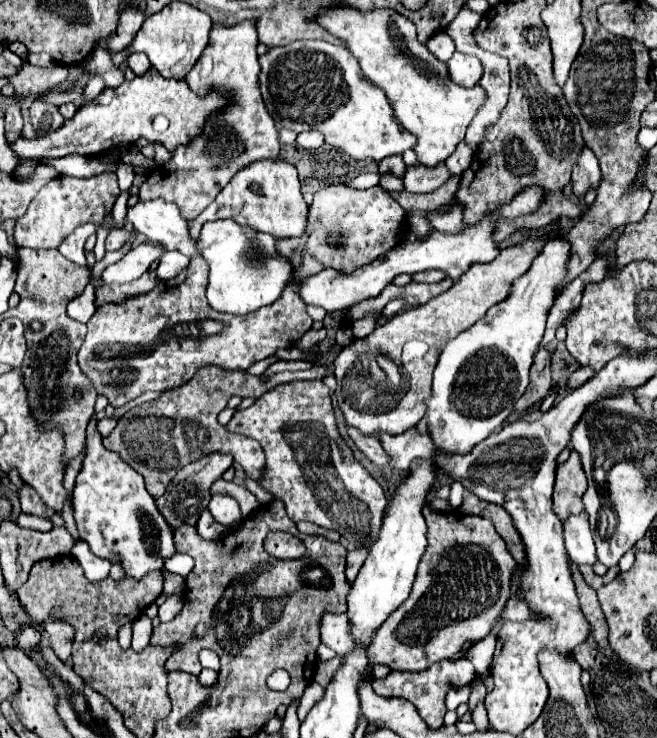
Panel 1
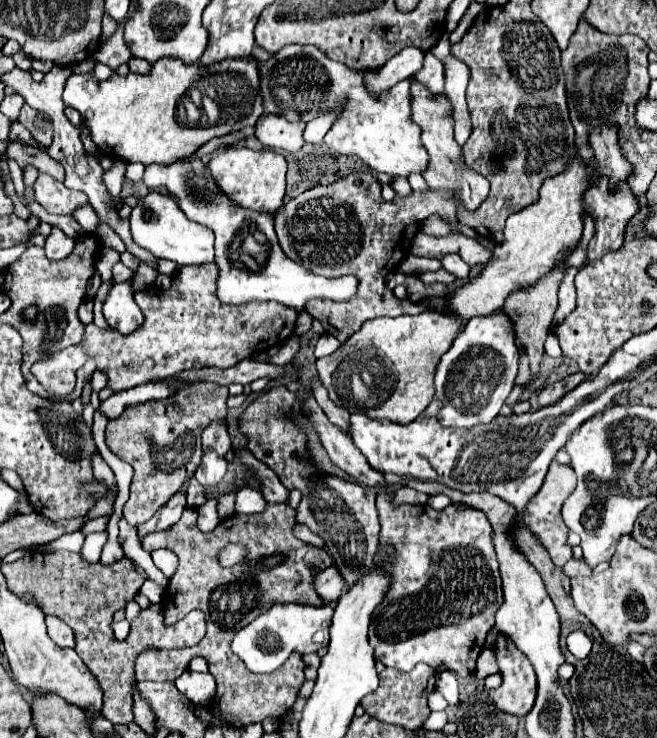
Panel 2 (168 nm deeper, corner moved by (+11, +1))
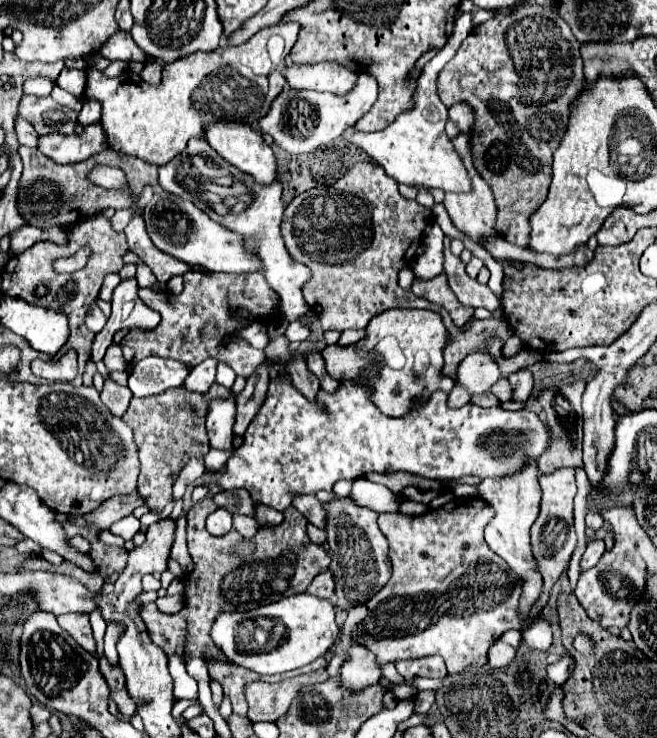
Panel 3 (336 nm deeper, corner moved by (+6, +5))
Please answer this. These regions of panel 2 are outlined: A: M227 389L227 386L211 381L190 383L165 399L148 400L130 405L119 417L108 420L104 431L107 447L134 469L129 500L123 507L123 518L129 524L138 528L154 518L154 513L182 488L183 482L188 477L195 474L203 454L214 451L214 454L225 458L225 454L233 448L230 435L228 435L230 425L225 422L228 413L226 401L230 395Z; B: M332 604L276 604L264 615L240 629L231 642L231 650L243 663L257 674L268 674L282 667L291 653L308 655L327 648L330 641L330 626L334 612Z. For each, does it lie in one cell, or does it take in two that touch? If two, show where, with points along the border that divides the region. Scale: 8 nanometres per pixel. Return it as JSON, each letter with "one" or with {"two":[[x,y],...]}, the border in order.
{"A":{"two":[[224,421],[215,419],[202,431],[201,450],[204,453]]},"B":"one"}

